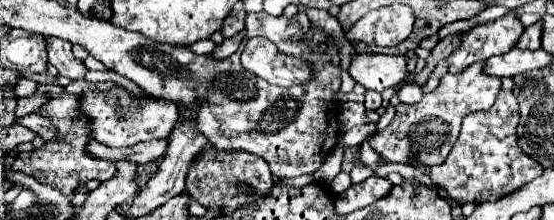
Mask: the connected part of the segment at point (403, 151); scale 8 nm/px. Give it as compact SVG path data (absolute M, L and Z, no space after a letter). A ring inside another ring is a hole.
M476 62L462 74L446 74L440 80L440 86L432 94L426 94L418 104L398 104L394 120L388 128L370 136L370 146L388 162L404 164L410 158L416 158L428 168L444 162L458 138L462 118L480 108L488 110L500 92L500 78L484 78L484 74L480 74L482 68L484 62Z

